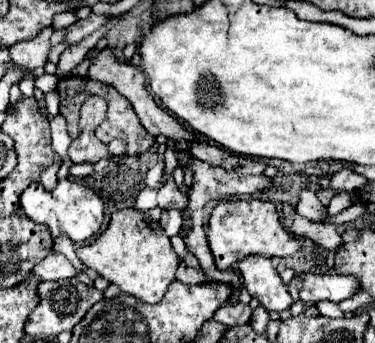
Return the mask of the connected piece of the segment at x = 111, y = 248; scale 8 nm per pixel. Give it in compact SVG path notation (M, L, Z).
M124 208L112 214L110 226L88 246L76 250L78 258L102 278L116 284L122 292L136 296L148 304L156 304L174 282L180 256L174 252L170 238L164 234L160 222L152 220L148 212Z

